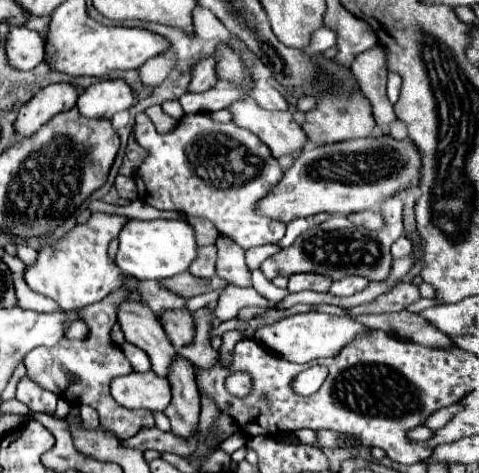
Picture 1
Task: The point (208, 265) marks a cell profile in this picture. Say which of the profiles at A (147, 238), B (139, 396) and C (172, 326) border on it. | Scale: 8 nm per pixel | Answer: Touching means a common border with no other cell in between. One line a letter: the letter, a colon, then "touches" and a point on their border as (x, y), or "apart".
A: touches (193, 259)
B: apart
C: apart

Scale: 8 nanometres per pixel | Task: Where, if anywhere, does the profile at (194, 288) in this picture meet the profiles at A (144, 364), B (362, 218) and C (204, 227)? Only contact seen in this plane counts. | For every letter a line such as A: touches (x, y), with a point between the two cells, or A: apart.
A: apart
B: apart
C: apart

